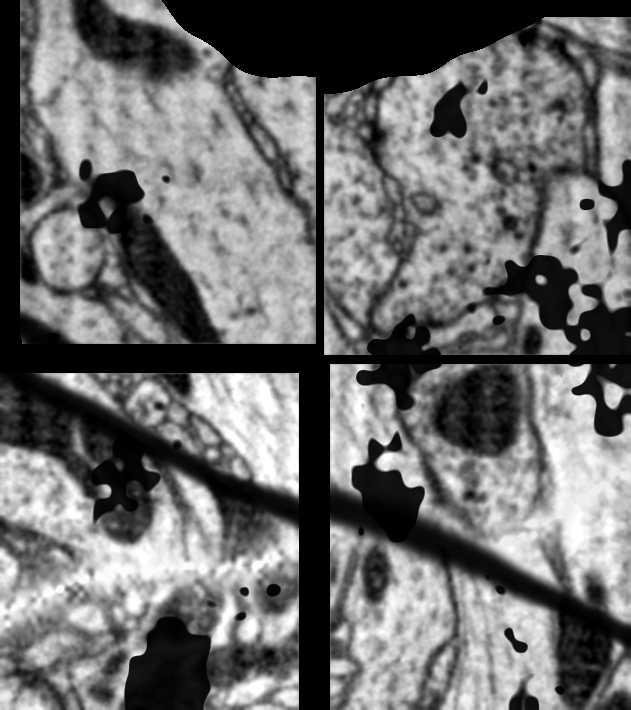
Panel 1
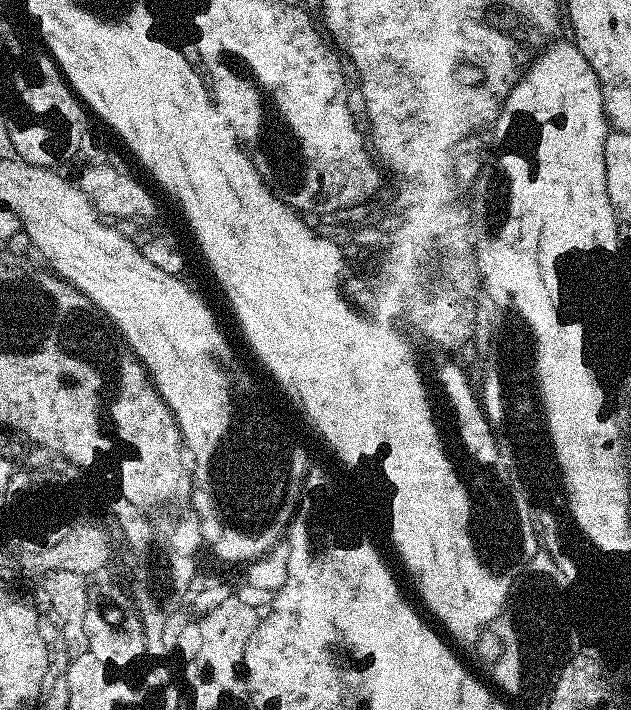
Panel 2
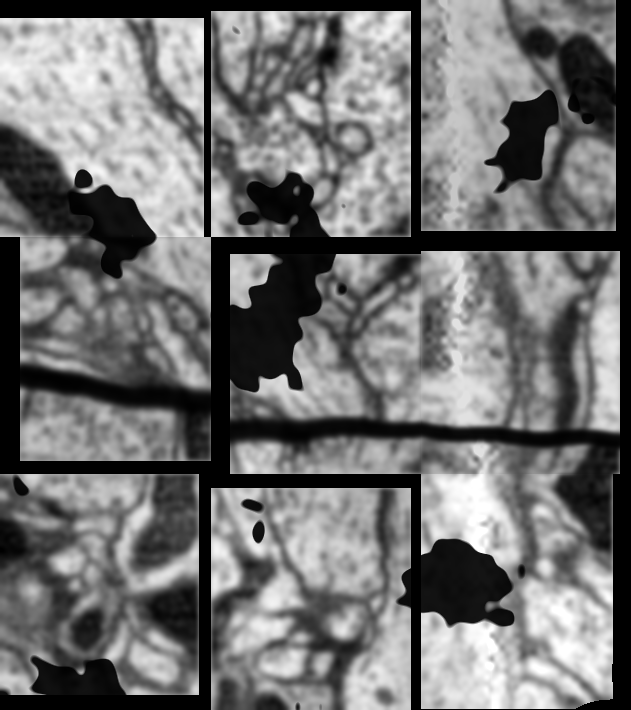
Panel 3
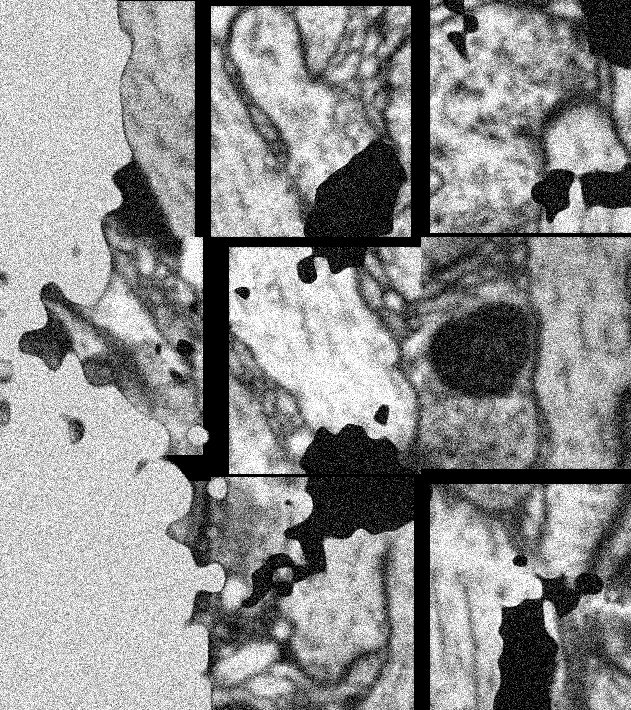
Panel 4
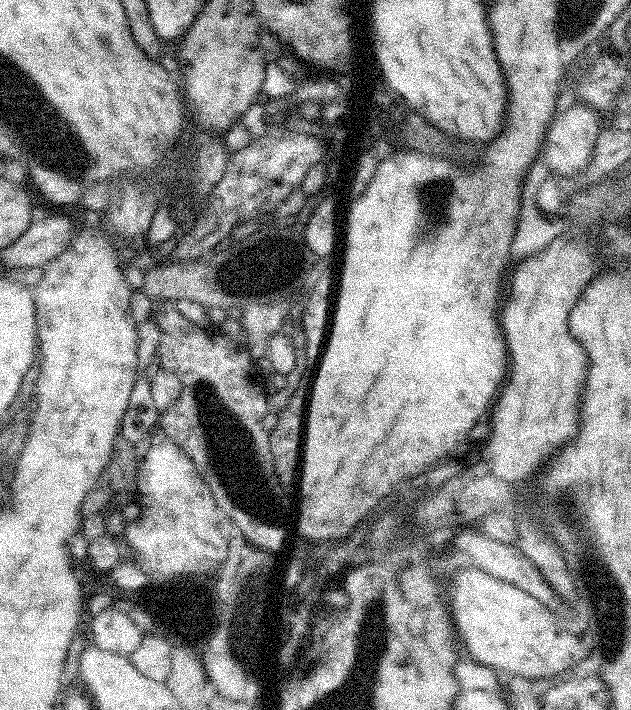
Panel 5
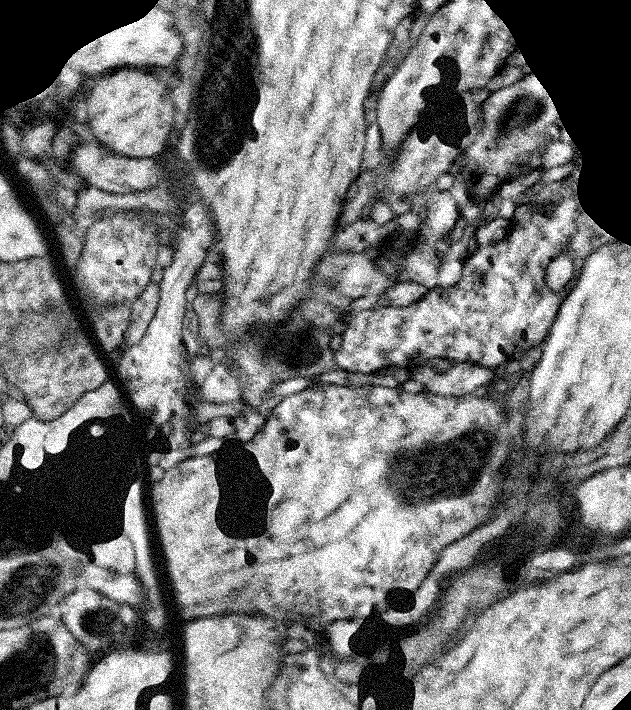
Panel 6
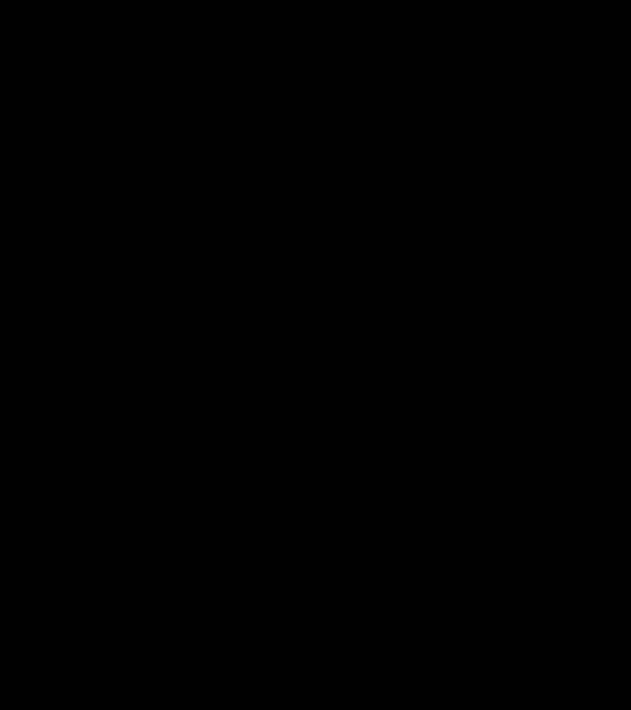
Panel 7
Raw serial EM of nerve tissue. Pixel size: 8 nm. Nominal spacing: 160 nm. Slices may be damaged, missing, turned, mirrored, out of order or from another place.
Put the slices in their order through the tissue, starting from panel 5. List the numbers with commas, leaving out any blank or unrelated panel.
5, 6, 3, 4, 1, 2

